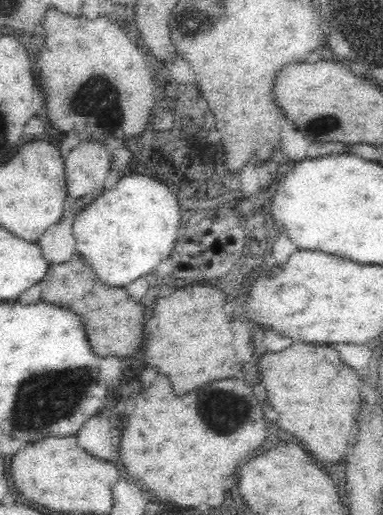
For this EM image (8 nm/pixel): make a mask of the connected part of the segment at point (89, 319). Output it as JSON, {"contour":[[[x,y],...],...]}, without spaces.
{"contour":[[[79,253],[73,254],[69,262],[48,264],[47,272],[38,286],[45,302],[71,308],[79,314],[89,346],[97,356],[131,356],[143,344],[143,306],[133,302],[121,286],[105,286],[99,282],[95,272],[83,262]]]}

